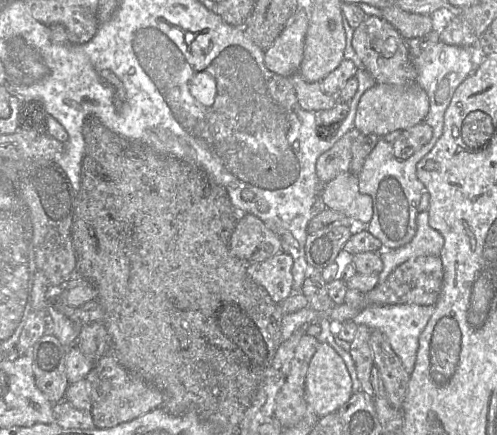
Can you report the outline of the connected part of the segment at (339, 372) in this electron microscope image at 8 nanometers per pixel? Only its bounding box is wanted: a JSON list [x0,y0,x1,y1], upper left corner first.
[305,343,352,418]

